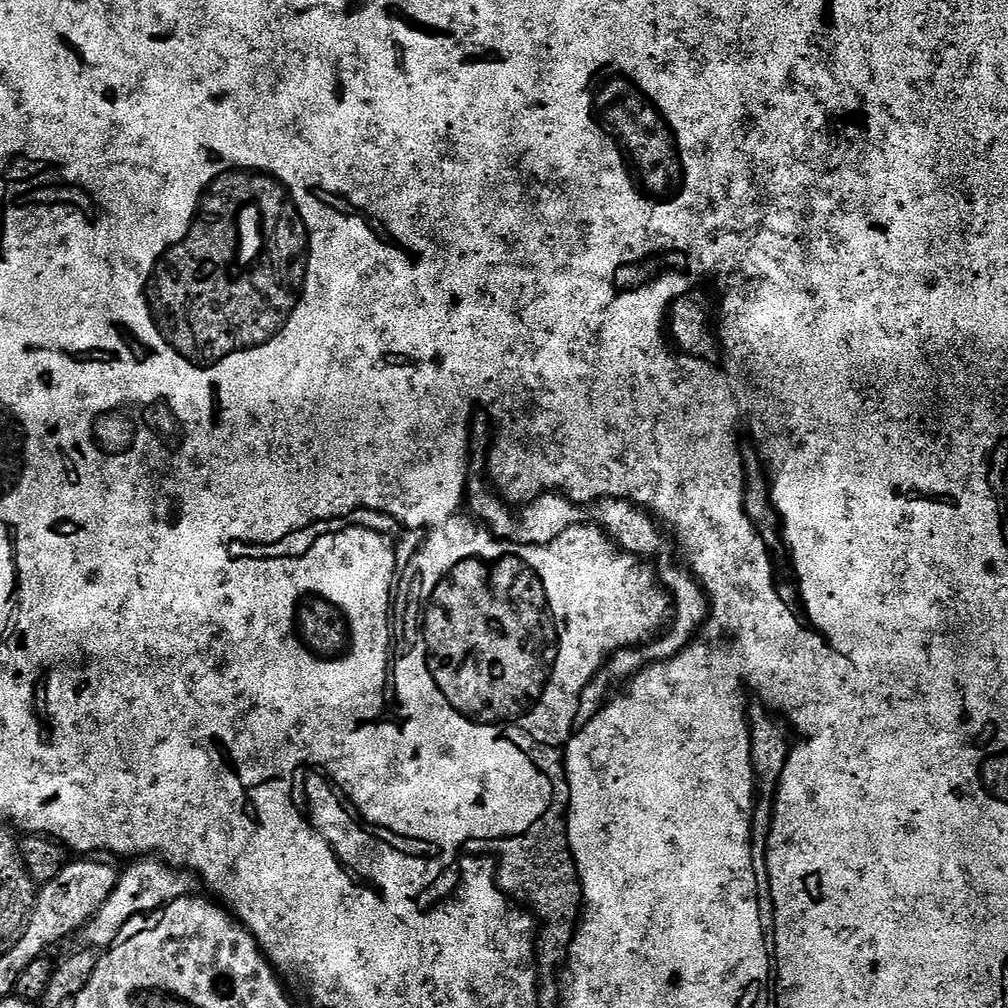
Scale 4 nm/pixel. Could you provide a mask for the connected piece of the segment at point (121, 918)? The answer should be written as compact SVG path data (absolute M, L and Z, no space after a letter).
M142 858L131 864L134 865L119 875L116 888L103 903L102 910L84 929L81 929L81 937L84 936L85 940L90 943L87 945L93 949L106 950L113 947L124 934L122 932L128 922L136 916L150 912L157 913L170 902L184 895L193 895L198 890L197 886L200 886L199 877L195 873L177 870L156 858Z

